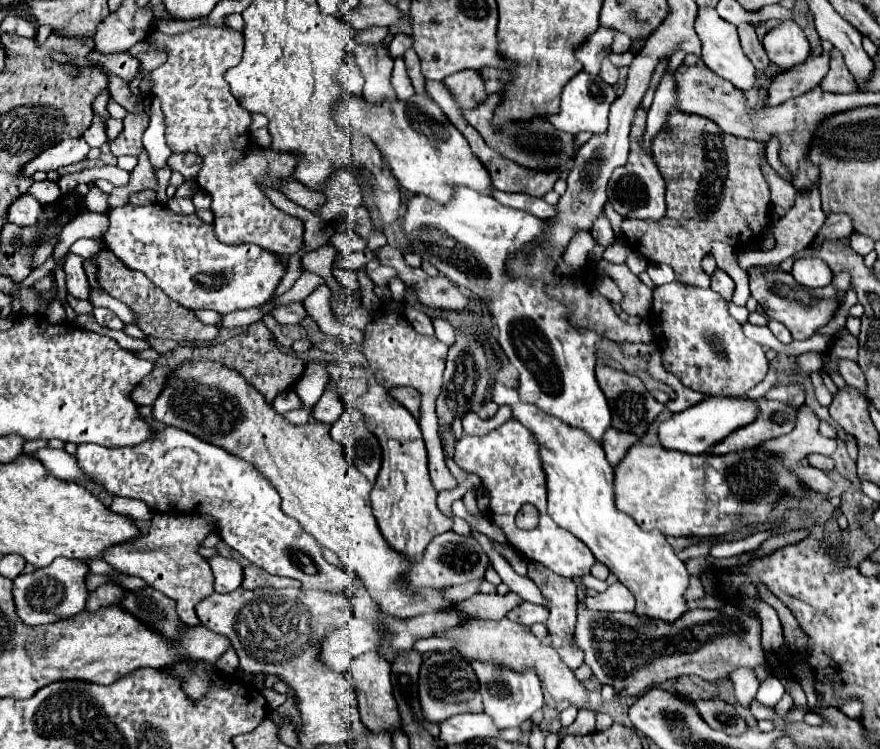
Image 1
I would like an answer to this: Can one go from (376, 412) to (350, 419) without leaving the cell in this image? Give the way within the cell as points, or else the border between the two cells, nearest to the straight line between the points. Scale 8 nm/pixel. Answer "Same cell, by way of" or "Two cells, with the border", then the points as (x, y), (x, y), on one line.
Two cells, with the border (345, 406), (364, 412), (367, 426), (371, 429), (371, 432), (375, 433), (375, 436), (378, 436), (383, 451), (381, 468)

